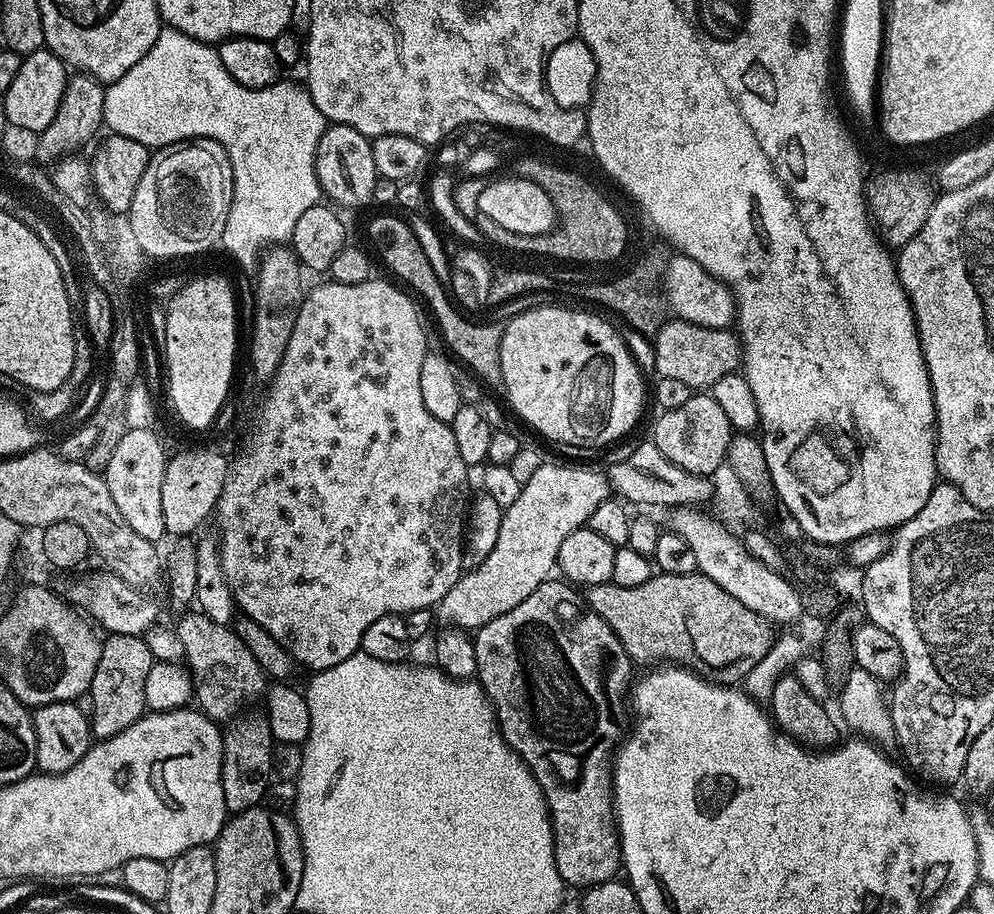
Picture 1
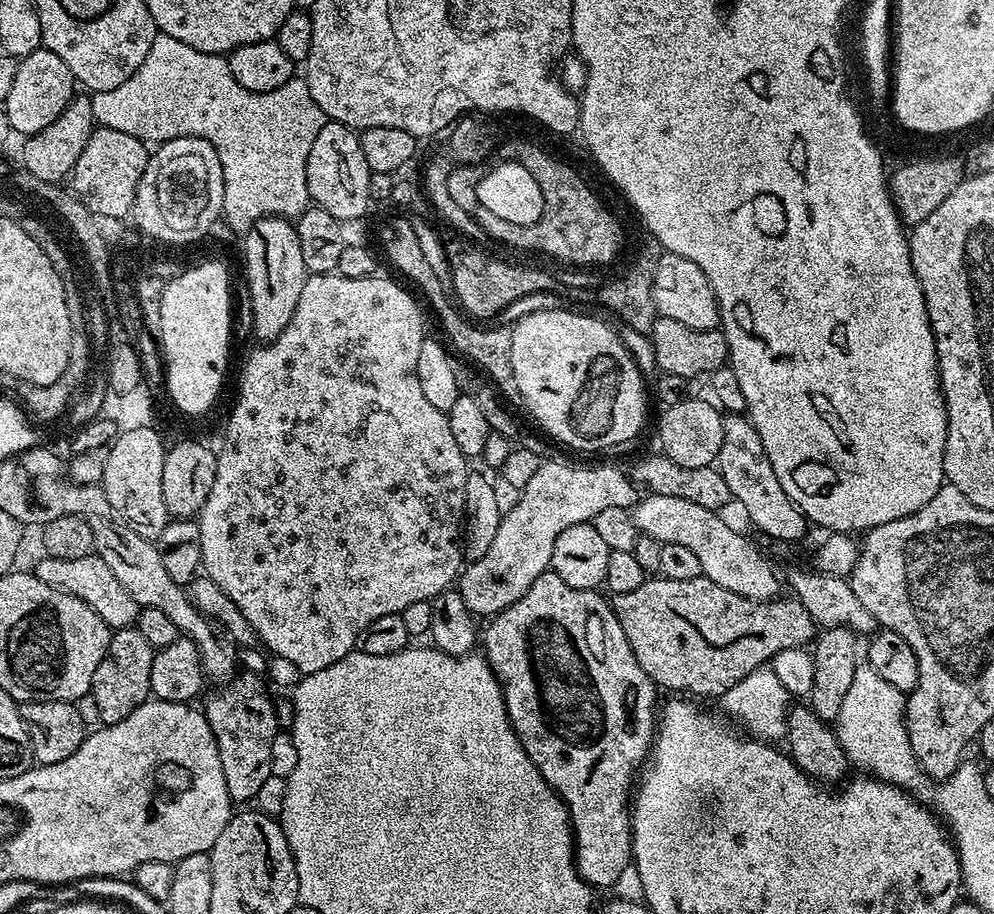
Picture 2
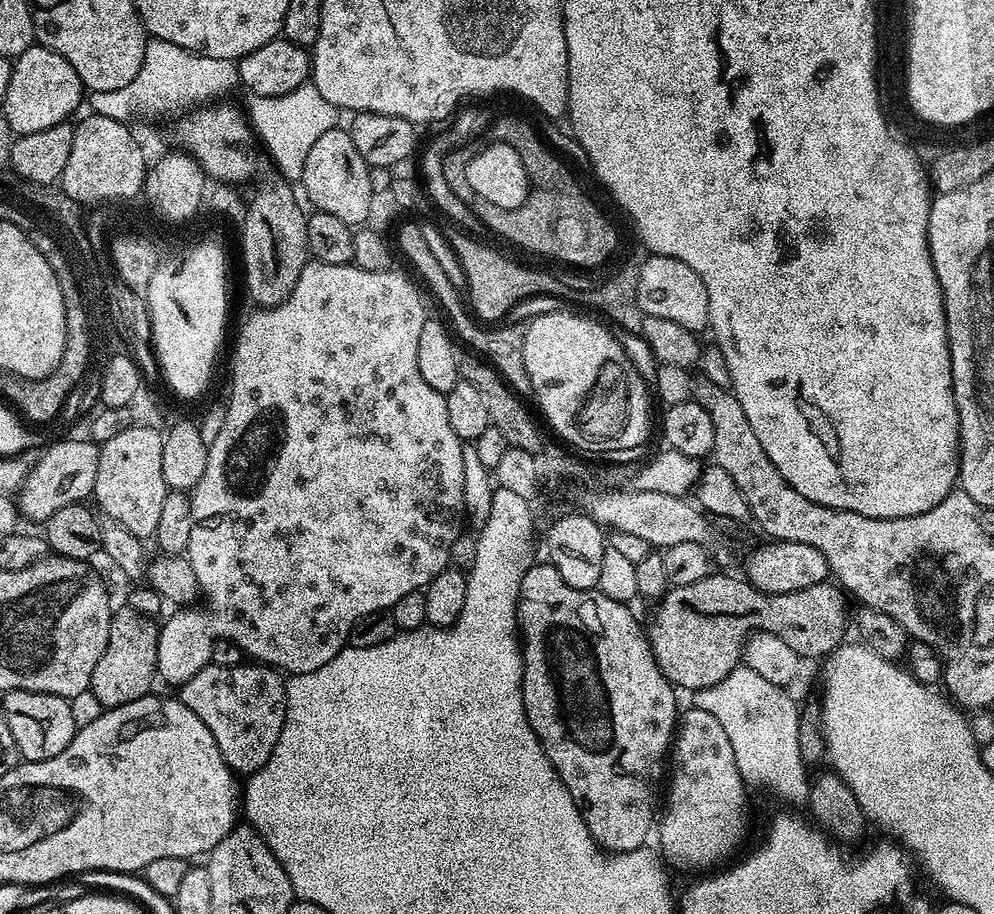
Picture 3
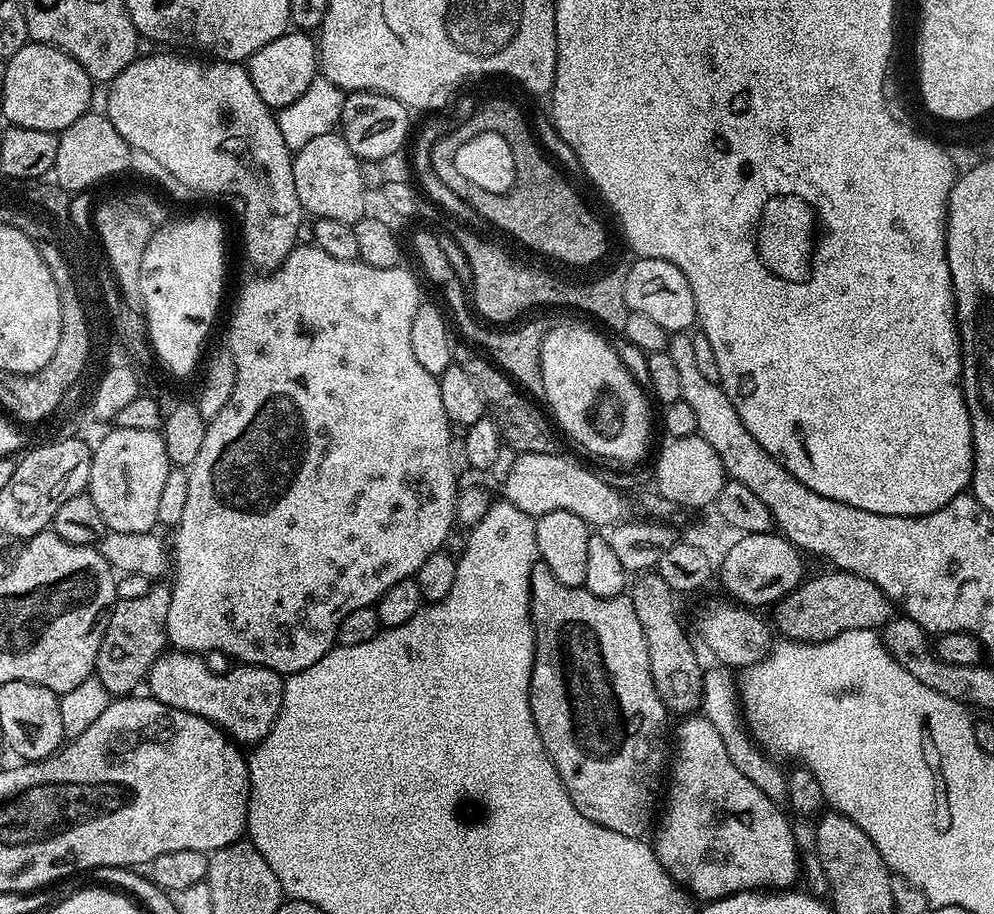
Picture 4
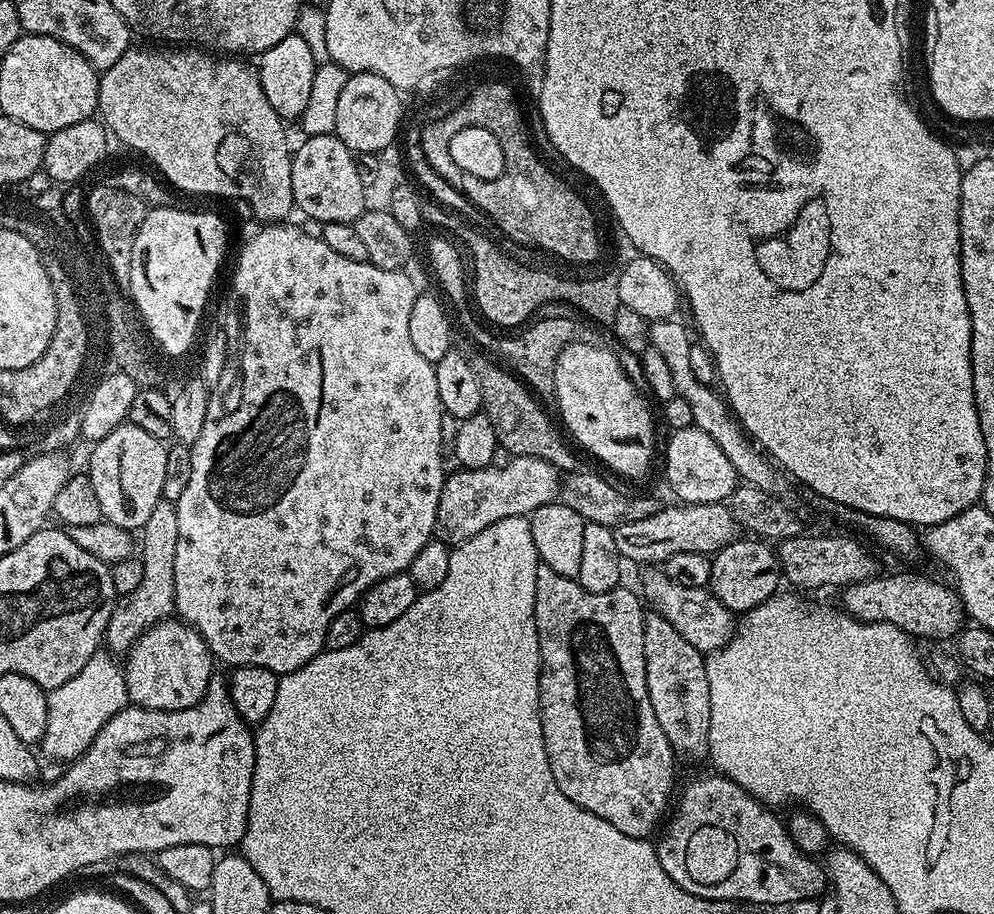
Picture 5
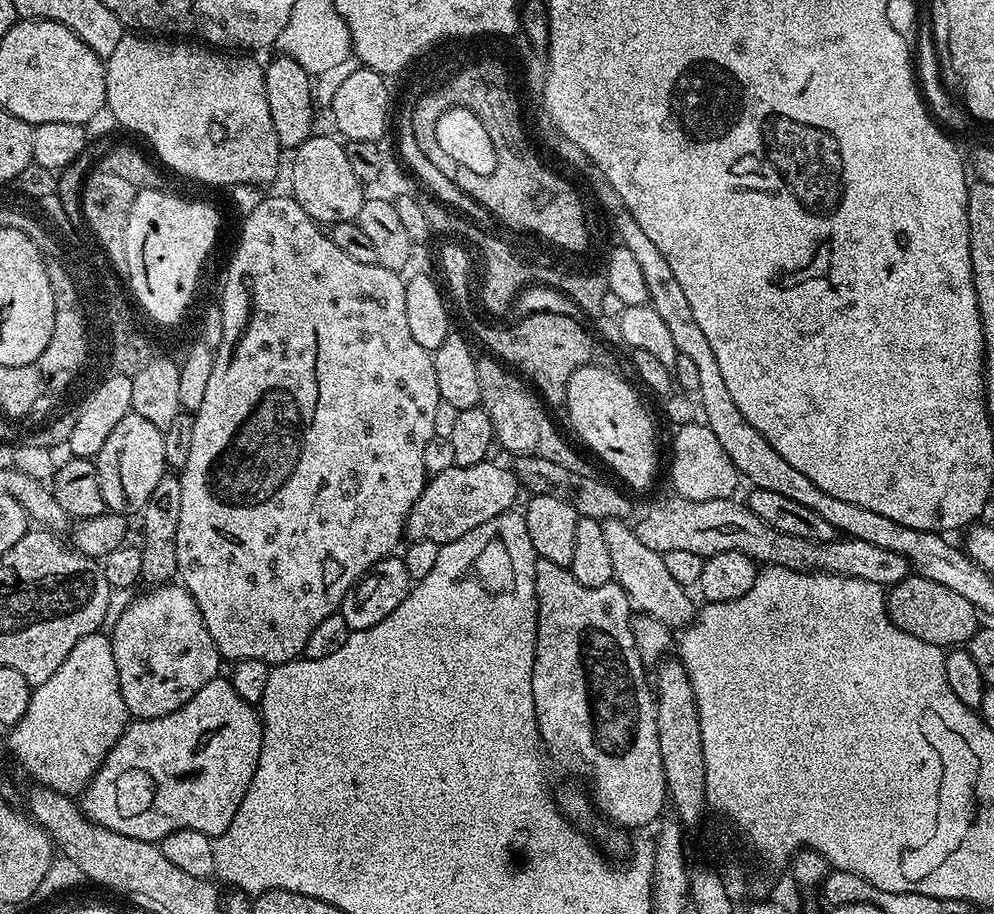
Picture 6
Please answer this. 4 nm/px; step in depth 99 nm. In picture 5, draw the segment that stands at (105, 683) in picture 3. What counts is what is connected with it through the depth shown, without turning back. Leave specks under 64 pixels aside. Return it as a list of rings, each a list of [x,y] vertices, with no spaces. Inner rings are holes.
[[[162,498],[158,506],[154,506],[150,518],[146,518],[138,536],[138,557],[142,564],[142,579],[134,590],[117,599],[115,608],[111,612],[110,622],[107,623],[105,645],[111,653],[127,653],[133,642],[146,629],[173,615],[176,606],[174,554],[178,554],[178,514],[175,503],[171,499]]]

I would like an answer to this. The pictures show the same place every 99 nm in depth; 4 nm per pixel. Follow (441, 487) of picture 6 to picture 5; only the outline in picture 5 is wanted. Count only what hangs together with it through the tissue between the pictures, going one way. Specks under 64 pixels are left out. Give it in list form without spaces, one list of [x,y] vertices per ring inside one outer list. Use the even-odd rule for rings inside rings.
[[[514,456],[511,457],[508,464],[504,468],[496,468],[488,466],[487,468],[474,468],[474,469],[457,469],[456,473],[449,473],[445,477],[445,482],[442,488],[442,494],[439,495],[438,504],[438,514],[436,515],[436,531],[437,537],[441,539],[444,543],[450,546],[459,546],[464,542],[468,541],[470,538],[475,536],[475,534],[480,534],[486,526],[493,525],[494,522],[501,521],[502,518],[506,517],[516,517],[531,515],[531,513],[538,508],[538,506],[546,505],[548,503],[553,503],[555,498],[559,495],[559,483],[560,474],[559,471],[553,467],[552,464],[546,463],[544,459],[530,458],[529,456]]]

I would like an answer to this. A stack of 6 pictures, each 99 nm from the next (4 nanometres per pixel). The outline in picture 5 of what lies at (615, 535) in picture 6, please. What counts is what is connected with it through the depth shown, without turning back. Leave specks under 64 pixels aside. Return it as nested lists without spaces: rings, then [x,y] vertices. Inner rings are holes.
[[[660,570],[645,572],[648,572],[644,576],[645,599],[648,598],[655,605],[655,611],[666,618],[700,653],[714,652],[732,637],[736,621],[734,614],[722,606],[707,588],[680,586],[676,582],[670,582]]]

